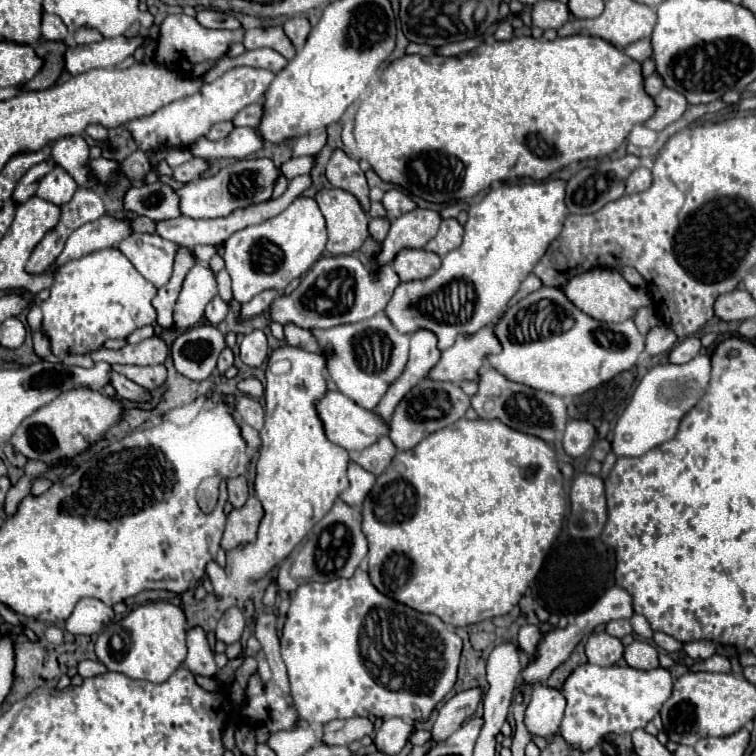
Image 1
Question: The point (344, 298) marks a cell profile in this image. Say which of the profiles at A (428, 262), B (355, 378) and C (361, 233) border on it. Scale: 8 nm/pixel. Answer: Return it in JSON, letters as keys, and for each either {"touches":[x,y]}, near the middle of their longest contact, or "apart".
{"A":{"touches":[396,273]},"B":{"touches":[347,323]},"C":{"touches":[340,254]}}

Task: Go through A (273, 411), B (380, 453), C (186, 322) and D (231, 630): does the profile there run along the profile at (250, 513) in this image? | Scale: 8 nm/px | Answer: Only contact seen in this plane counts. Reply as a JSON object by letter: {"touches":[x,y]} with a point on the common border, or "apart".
{"A":{"touches":[258,524]},"B":"apart","C":"apart","D":"apart"}

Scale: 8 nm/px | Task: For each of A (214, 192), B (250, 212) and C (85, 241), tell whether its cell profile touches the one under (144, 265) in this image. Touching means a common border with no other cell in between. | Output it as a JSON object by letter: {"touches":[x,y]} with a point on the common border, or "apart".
{"A":"apart","B":{"touches":[167,239]},"C":{"touches":[124,238]}}

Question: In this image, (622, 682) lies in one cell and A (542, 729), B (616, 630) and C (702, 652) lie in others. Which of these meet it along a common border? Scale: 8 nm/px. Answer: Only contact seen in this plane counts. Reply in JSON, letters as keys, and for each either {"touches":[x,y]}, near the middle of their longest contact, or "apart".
{"A":{"touches":[563,711]},"B":"apart","C":"apart"}

